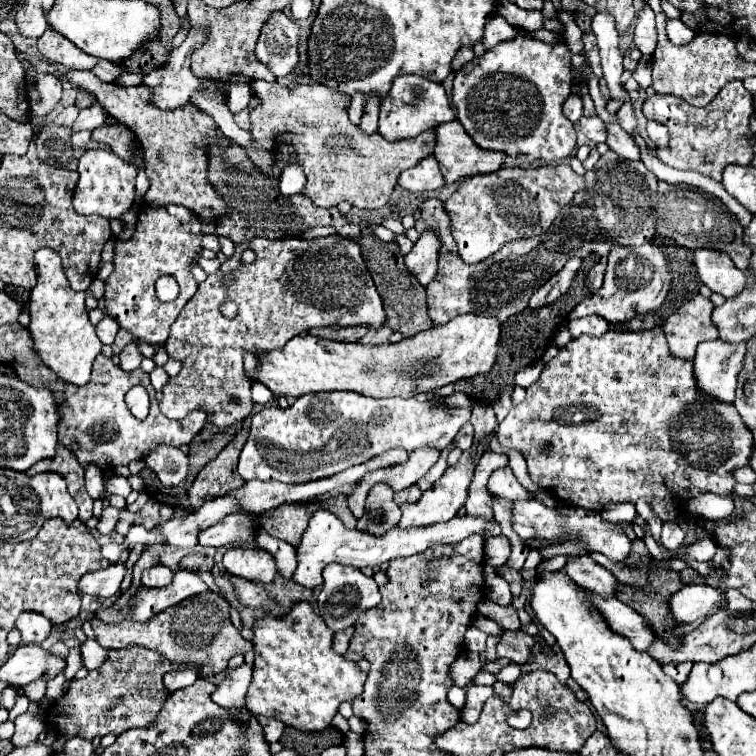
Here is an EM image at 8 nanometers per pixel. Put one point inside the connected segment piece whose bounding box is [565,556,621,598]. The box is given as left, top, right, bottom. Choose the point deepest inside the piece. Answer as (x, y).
(589, 575)

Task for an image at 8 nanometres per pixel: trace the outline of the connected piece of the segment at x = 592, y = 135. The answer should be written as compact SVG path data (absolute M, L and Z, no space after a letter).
M591 116L591 118L581 118L581 122L579 122L579 126L581 126L581 132L589 138L589 140L593 140L595 144L597 142L605 142L607 140L607 128L605 128L605 122L599 118L599 116Z

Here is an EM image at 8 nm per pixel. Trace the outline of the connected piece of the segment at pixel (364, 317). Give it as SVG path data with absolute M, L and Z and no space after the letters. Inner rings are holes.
M341 236L275 242L267 238L253 238L249 242L237 244L235 256L227 258L227 262L221 264L221 268L215 274L207 276L207 280L199 284L195 296L183 306L179 318L171 326L171 334L163 346L167 356L179 360L183 368L175 378L169 378L167 386L161 390L163 392L163 400L159 402L161 412L171 420L183 420L189 412L197 408L205 410L207 420L199 432L199 436L205 442L211 440L215 434L223 432L227 426L233 426L235 422L245 419L251 414L254 403L251 398L252 382L244 374L243 350L255 352L257 348L263 350L283 348L287 340L309 330L311 316L327 316L331 318L329 324L343 328L367 326L371 330L381 330L385 326L385 310L381 296L377 294L377 288L361 258L361 250L353 240L345 240ZM243 250L255 252L257 258L253 264L241 266ZM231 272L235 274L235 280L229 286L225 286L223 278ZM225 298L231 298L239 304L239 314L233 320L223 318L219 312L219 304Z

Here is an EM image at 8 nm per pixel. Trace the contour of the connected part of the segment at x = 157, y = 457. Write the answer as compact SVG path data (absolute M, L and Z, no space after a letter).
M159 444L149 452L145 462L165 486L179 486L187 478L189 458L175 446Z

